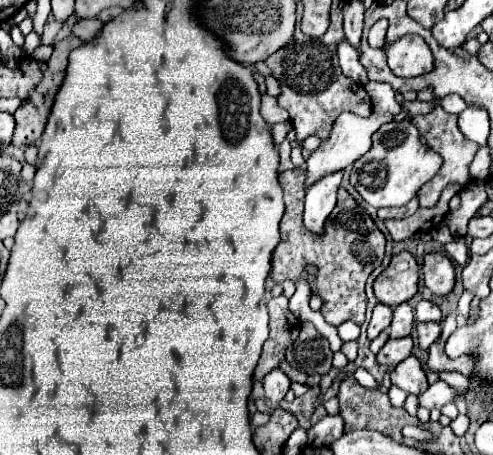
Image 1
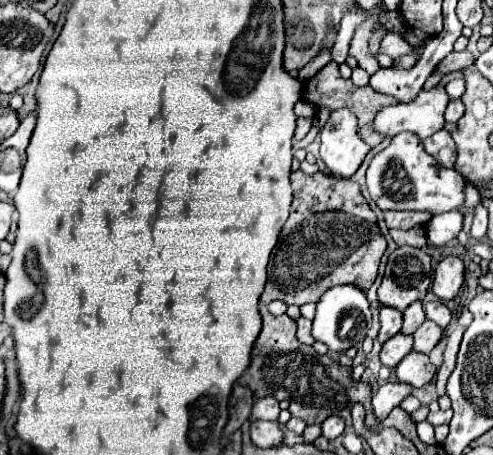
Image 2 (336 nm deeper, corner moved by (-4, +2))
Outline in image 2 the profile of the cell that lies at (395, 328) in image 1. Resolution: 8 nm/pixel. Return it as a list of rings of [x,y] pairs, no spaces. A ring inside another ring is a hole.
[[[416,301],[412,303],[406,311],[404,311],[404,325],[402,325],[402,333],[404,335],[412,335],[422,323],[424,323],[424,309],[422,309],[422,303]]]

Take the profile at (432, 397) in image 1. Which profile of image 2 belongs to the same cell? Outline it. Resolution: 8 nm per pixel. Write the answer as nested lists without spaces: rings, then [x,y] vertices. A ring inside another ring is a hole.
[[[384,383],[378,387],[378,391],[372,397],[372,407],[374,413],[384,419],[394,407],[400,405],[400,401],[404,397],[408,397],[412,393],[412,387],[404,385],[404,383]]]

